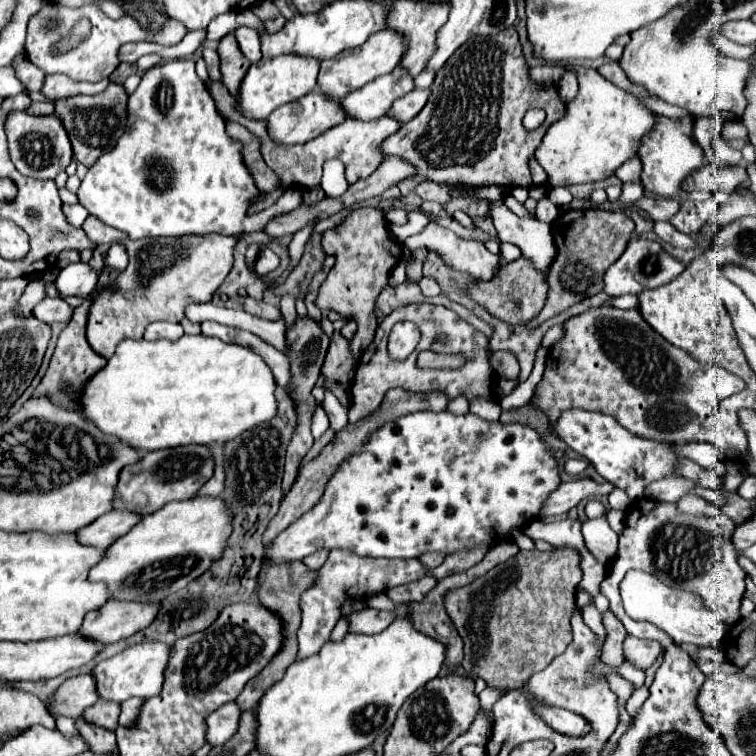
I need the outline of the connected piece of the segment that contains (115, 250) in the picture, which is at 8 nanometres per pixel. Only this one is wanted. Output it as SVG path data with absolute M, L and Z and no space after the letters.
M113 244L107 252L103 270L111 270L111 268L117 272L123 272L127 268L127 252L125 252L123 244Z

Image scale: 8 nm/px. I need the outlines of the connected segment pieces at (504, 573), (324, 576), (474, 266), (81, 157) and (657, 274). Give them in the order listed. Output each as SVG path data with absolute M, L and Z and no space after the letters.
M557 548L555 552L525 552L519 550L517 556L489 570L483 578L473 584L455 588L445 596L445 608L451 616L457 632L465 640L463 668L469 678L483 678L487 686L499 690L521 688L535 672L543 670L551 658L563 654L571 642L571 614L577 610L575 588L581 582L579 556L573 550Z
M331 550L327 562L315 574L313 586L303 592L301 596L301 628L297 630L299 638L299 656L307 658L321 650L325 642L329 642L331 630L335 628L337 620L341 618L341 606L347 600L363 600L367 602L369 596L387 592L389 588L415 582L427 574L425 566L419 560L373 560L355 556L349 550Z
M431 222L420 233L404 241L410 249L418 249L417 245L412 244L415 237L422 237L421 243L426 249L441 254L445 262L449 262L457 270L469 272L473 278L489 280L489 278L495 278L495 274L499 272L499 256L491 254L481 242L461 240L451 230L441 228L435 222Z
M111 82L103 92L95 96L73 96L69 100L61 100L55 106L55 112L63 120L63 126L73 144L73 156L83 166L91 168L97 158L115 148L115 142L123 136L127 128L127 98L129 96L125 88L121 84Z
M633 238L623 252L623 256L607 270L605 274L605 292L609 296L623 296L623 294L641 294L647 288L659 288L669 284L685 270L685 264L671 254L667 254L659 242Z

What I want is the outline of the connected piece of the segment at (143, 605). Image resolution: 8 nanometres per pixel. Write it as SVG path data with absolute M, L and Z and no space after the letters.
M109 600L103 608L93 610L85 616L79 634L95 638L103 644L113 644L147 628L159 612L159 602Z

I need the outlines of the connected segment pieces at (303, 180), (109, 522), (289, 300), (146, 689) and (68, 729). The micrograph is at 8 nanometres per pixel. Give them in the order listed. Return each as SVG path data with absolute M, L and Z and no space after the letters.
M207 80L207 88L213 96L217 110L219 114L225 118L225 120L231 120L231 122L239 122L243 126L247 126L255 136L261 138L261 152L263 152L263 158L267 162L267 166L271 170L275 170L275 174L283 180L283 188L289 188L291 184L301 184L301 186L317 186L321 182L321 172L323 172L323 162L329 160L329 158L339 158L343 160L345 164L345 176L347 176L347 182L353 184L361 178L367 178L371 176L371 172L381 164L381 154L377 150L379 142L385 138L385 136L391 136L395 134L397 130L381 130L381 118L375 118L375 120L357 120L357 118L347 118L343 124L323 132L321 136L317 136L315 140L307 142L307 144L299 144L299 146L275 146L275 142L271 142L271 136L267 134L267 122L255 122L253 118L243 118L243 114L239 114L239 110L235 110L235 98L227 92L227 88L221 84L221 82L211 82Z
M111 510L99 516L93 524L77 532L79 542L99 548L109 548L117 538L127 534L143 516L141 514L127 514L127 510Z
M283 294L281 296L281 312L285 316L285 324L291 326L295 322L295 296L293 294Z
M143 642L135 644L121 654L115 654L113 658L107 658L99 662L93 668L93 678L97 680L97 692L105 700L115 700L115 702L125 702L133 696L139 698L151 698L157 696L159 690L163 688L163 672L167 668L167 658L171 654L171 646L163 642Z
M51 712L51 716L53 716L53 720L55 720L55 724L57 724L57 730L61 730L65 736L69 734L69 736L73 736L73 734L77 734L77 728L75 728L75 724L73 724L73 718L65 718L65 716L55 716L53 712Z

